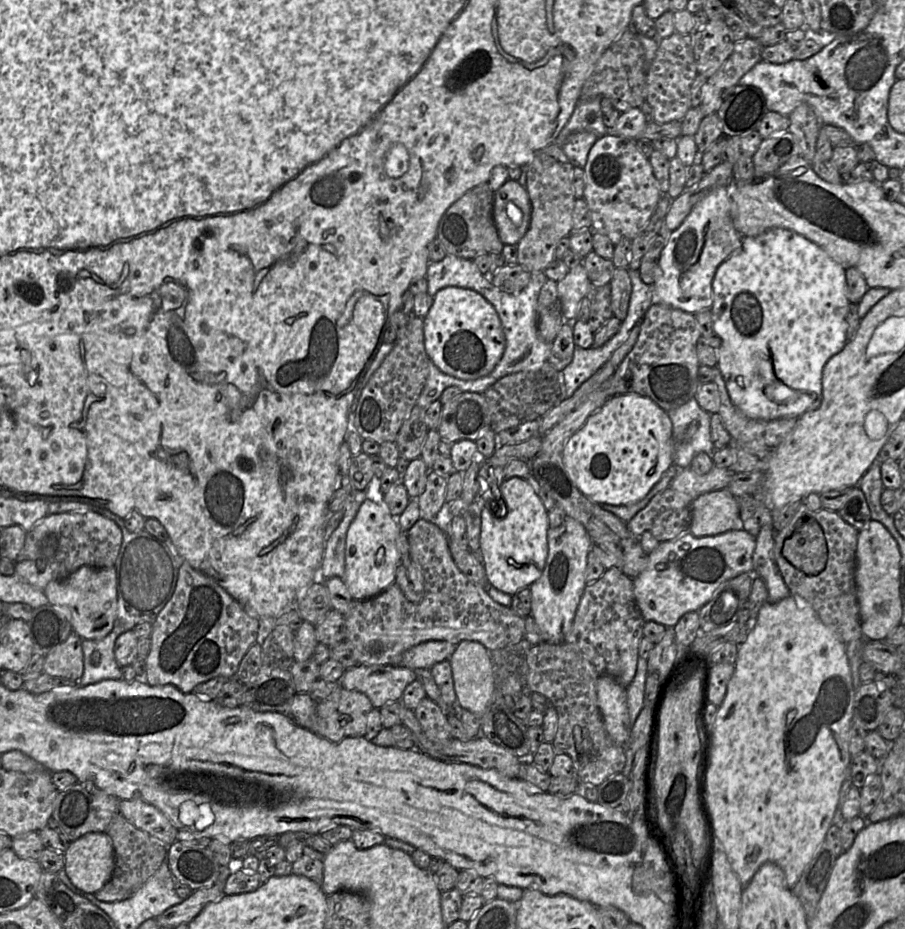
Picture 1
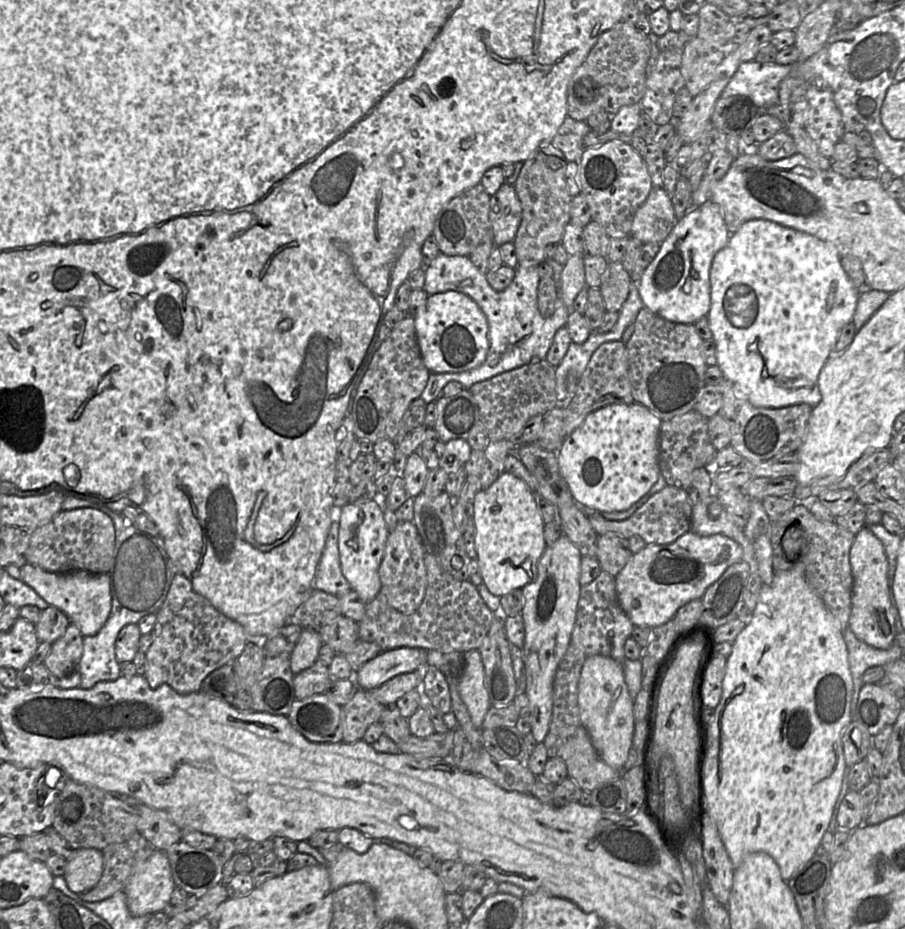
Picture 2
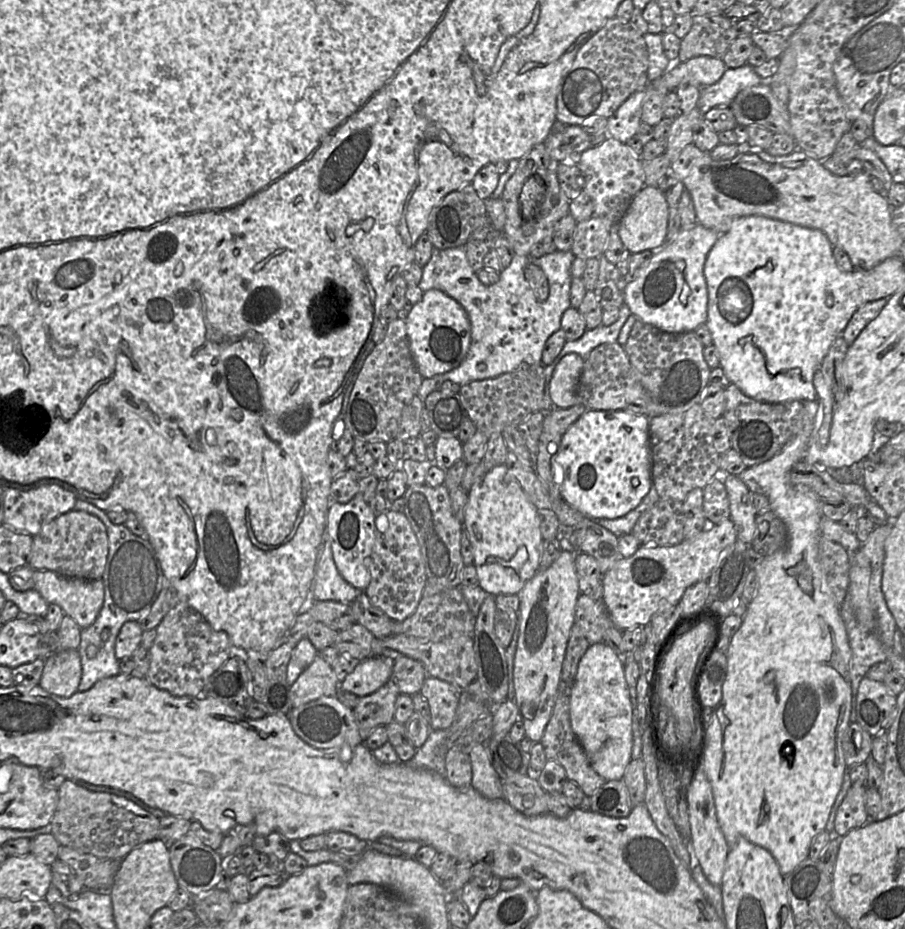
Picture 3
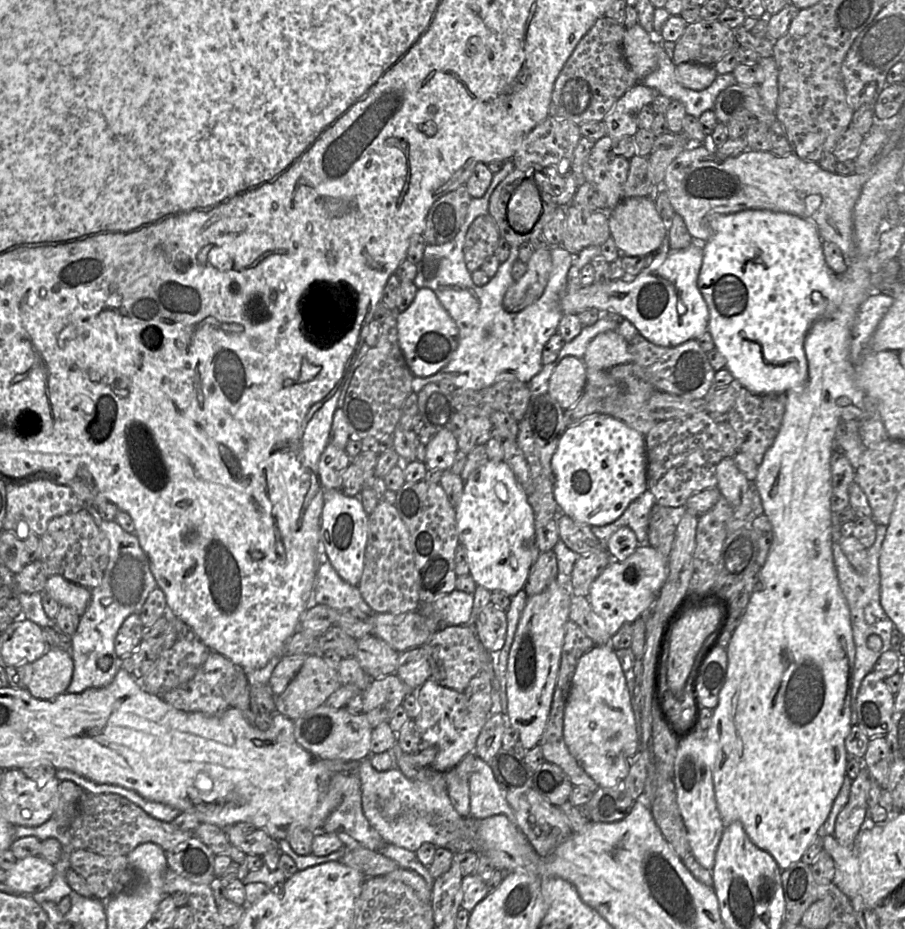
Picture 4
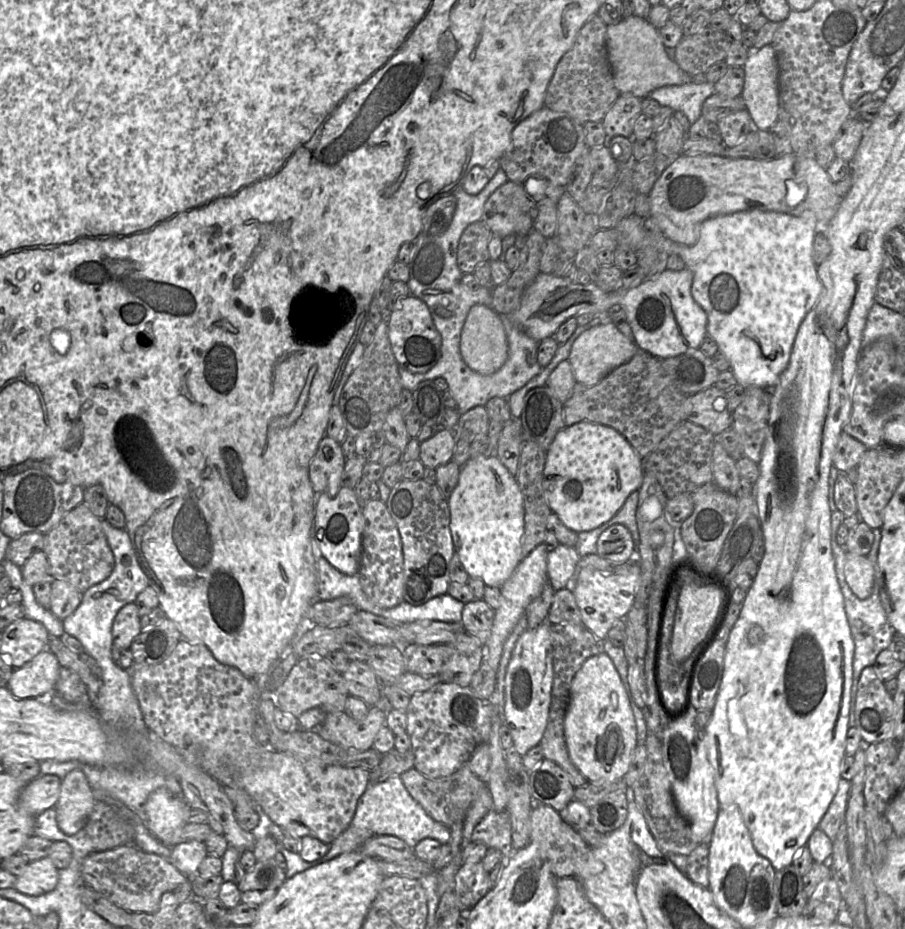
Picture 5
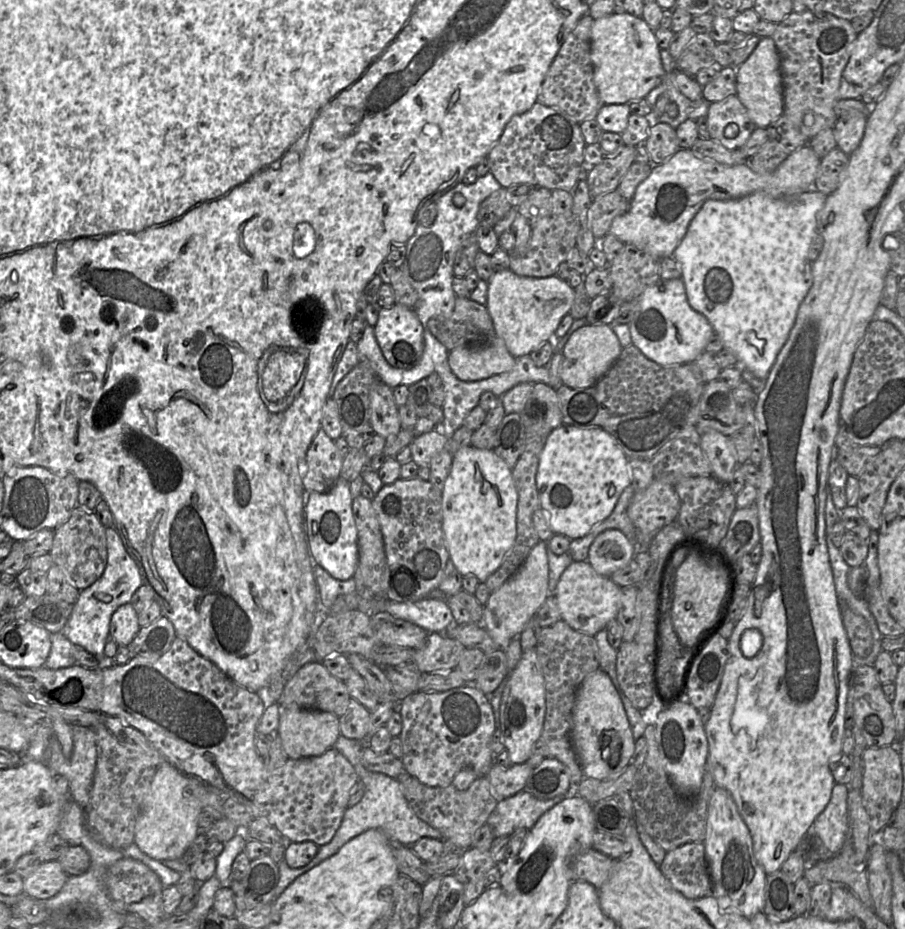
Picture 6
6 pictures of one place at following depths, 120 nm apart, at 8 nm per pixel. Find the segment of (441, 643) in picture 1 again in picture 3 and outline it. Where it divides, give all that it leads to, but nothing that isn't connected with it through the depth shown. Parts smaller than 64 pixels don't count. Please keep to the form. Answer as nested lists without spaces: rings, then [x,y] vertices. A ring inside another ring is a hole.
[[[373,656],[361,660],[353,672],[340,683],[339,688],[359,697],[377,691],[389,681],[394,660],[386,656]]]

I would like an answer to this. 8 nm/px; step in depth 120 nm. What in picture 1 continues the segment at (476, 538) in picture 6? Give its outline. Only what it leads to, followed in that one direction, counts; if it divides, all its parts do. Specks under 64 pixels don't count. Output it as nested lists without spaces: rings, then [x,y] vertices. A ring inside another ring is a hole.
[[[512,477],[505,479],[500,487],[501,495],[502,495],[502,501],[504,503],[504,511],[501,508],[499,508],[499,511],[492,510],[487,504],[484,505],[481,513],[481,535],[480,535],[480,548],[483,552],[484,557],[484,566],[487,574],[487,578],[489,580],[489,583],[492,587],[507,593],[511,596],[519,592],[520,590],[530,587],[533,583],[535,583],[542,575],[547,555],[548,555],[548,530],[549,530],[549,524],[548,524],[548,512],[543,506],[543,503],[539,496],[534,492],[532,486],[525,480],[519,477]]]

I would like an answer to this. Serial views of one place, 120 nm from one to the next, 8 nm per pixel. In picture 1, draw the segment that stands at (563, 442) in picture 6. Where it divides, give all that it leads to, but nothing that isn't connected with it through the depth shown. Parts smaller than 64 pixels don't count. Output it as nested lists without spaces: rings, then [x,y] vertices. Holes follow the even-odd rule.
[[[636,393],[610,397],[566,442],[562,461],[575,486],[600,504],[630,505],[642,500],[675,462],[675,440],[669,414],[649,397]]]

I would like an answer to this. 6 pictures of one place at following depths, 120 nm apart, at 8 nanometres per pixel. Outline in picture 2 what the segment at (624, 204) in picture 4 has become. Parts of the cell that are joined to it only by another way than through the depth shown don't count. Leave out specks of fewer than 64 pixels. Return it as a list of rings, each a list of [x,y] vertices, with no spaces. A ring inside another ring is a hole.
[[[653,187],[646,201],[634,215],[630,238],[641,241],[643,245],[661,244],[669,236],[678,220],[671,197],[663,188]]]

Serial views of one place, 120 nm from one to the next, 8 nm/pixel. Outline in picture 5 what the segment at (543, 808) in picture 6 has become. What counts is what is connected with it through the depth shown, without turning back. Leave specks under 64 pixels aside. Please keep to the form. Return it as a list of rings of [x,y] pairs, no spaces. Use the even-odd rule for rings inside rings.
[[[492,809],[474,828],[471,841],[482,842],[488,848],[498,849],[504,860],[514,854],[511,839],[511,821],[507,810]]]

